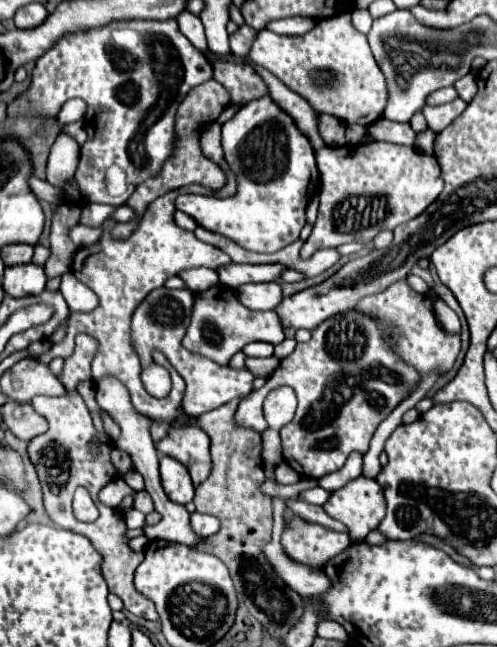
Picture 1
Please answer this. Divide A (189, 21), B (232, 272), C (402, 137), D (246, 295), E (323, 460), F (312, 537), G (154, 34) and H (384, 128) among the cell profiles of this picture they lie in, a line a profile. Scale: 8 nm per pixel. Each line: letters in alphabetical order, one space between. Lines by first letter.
A
B
C H
D
E
F
G

